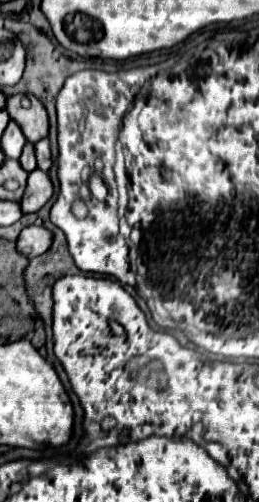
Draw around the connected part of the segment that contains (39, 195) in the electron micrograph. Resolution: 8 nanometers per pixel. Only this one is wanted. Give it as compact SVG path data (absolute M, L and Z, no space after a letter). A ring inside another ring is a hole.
M35 169L33 173L29 173L27 189L21 199L23 213L37 213L51 199L51 195L53 195L53 183L49 175L41 169Z

